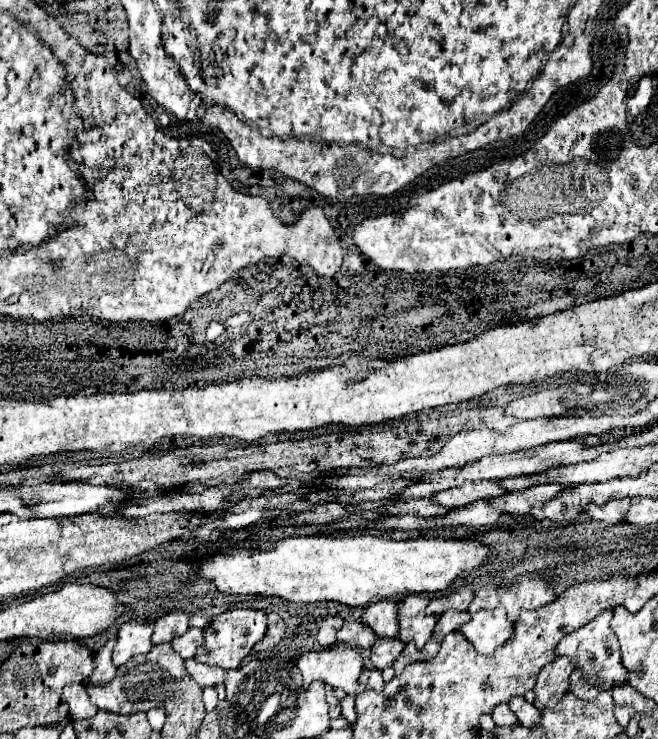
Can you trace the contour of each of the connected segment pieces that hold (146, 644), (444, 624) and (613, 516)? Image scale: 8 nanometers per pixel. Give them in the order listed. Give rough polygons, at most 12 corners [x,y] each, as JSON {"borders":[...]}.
{"borders":[[[126,622],[112,654],[122,666],[150,652],[154,622]],[[448,610],[438,618],[434,640],[456,632],[470,620],[468,612]],[[628,500],[588,504],[584,514],[594,520],[620,522]]]}

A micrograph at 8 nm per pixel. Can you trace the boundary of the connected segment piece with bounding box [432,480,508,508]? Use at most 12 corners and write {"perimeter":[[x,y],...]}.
{"perimeter":[[468,480],[434,494],[446,508],[508,494],[500,480]]}

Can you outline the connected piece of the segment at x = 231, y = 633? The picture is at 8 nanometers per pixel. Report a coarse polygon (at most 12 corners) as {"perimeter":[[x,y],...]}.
{"perimeter":[[230,608],[208,622],[196,658],[238,668],[266,632],[266,614]]}

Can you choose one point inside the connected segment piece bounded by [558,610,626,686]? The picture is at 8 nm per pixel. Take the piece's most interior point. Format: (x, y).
(594, 648)

